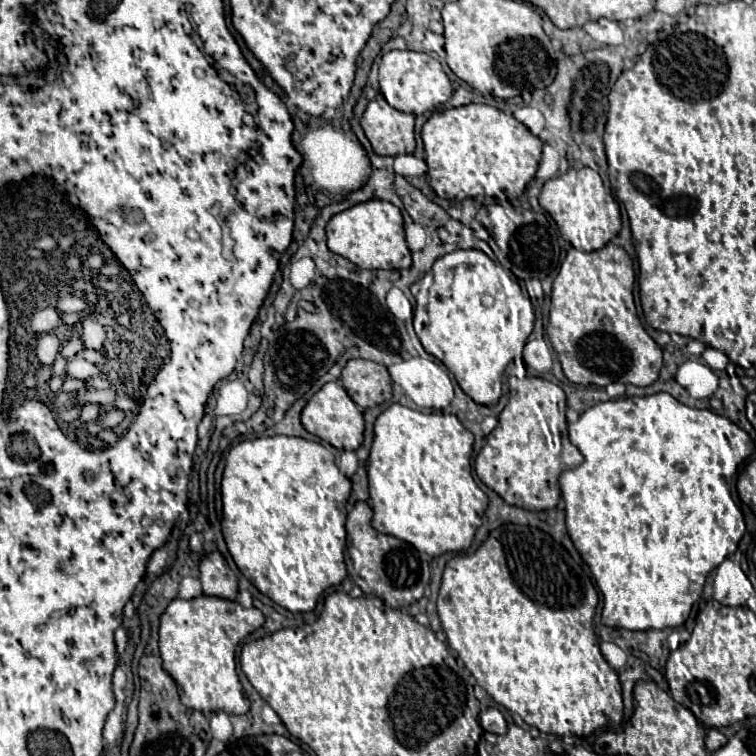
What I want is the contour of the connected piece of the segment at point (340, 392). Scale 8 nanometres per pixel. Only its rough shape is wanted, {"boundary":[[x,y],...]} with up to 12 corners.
{"boundary":[[339,383],[311,397],[301,423],[339,451],[363,441],[363,413]]}

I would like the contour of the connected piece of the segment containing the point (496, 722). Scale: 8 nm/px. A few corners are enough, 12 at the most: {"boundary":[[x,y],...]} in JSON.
{"boundary":[[485,709],[479,723],[485,731],[507,733],[507,721],[499,709]]}

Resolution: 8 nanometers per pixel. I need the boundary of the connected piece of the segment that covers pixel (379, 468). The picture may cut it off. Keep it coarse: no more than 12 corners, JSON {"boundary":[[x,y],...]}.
{"boundary":[[455,415],[375,421],[373,527],[467,551],[489,505]]}

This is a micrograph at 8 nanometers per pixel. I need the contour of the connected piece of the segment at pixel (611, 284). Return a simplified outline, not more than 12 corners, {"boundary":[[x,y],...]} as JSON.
{"boundary":[[619,245],[567,251],[546,334],[571,383],[663,365]]}

